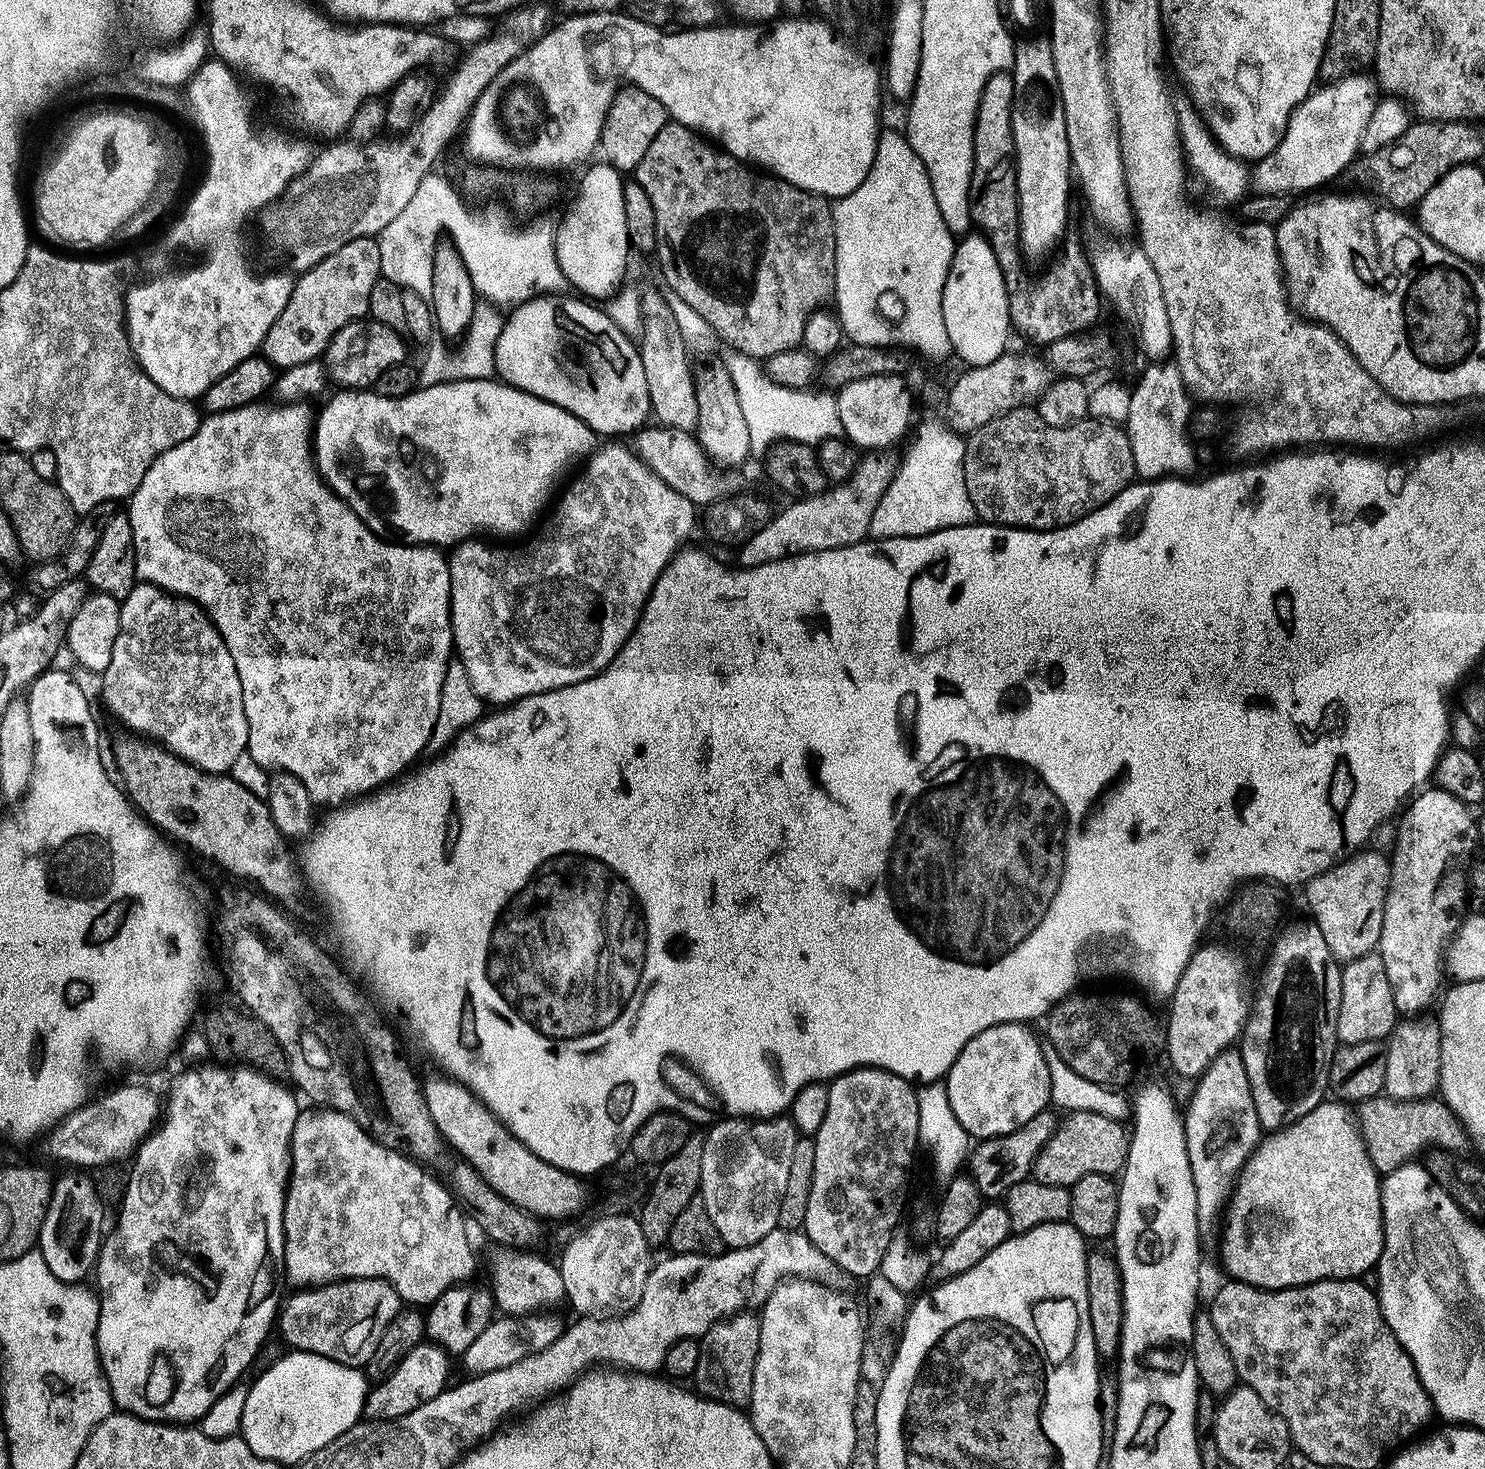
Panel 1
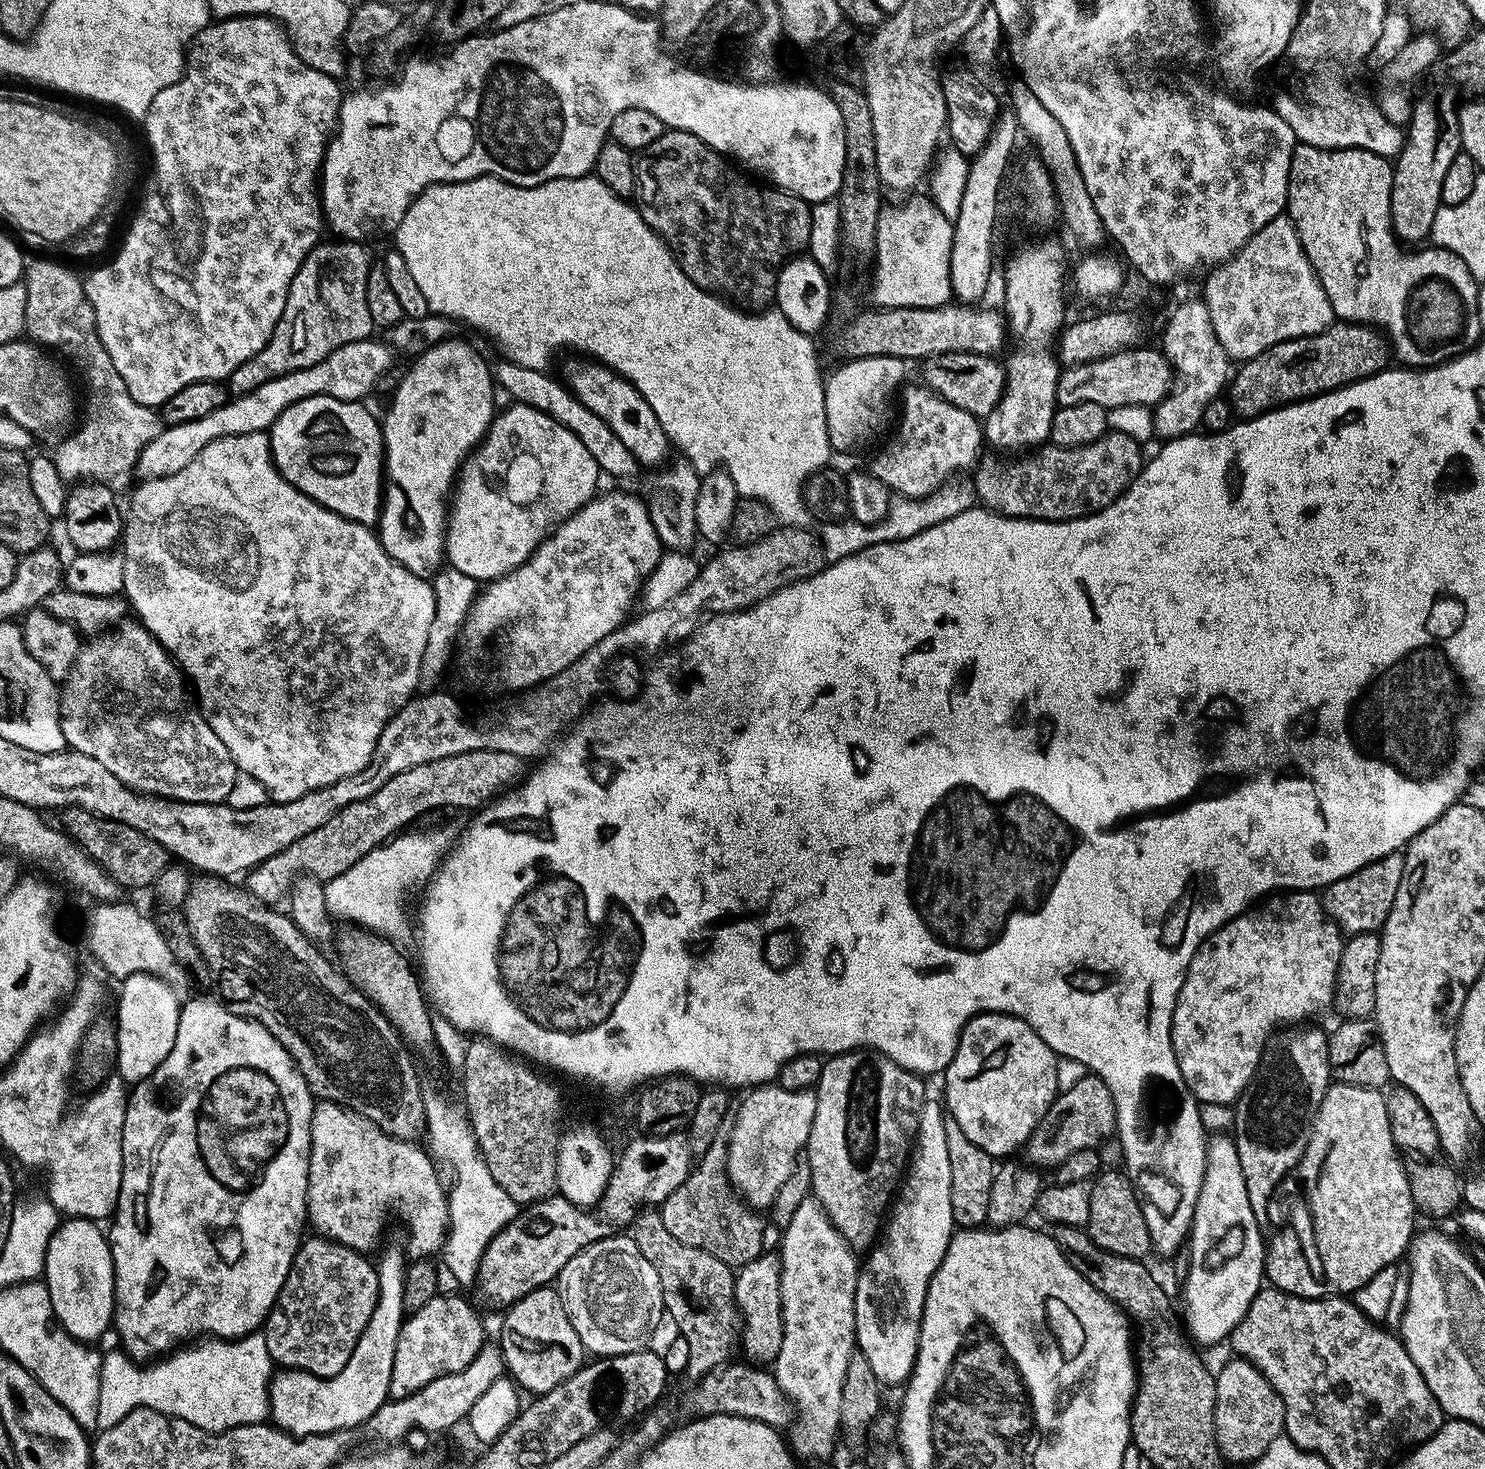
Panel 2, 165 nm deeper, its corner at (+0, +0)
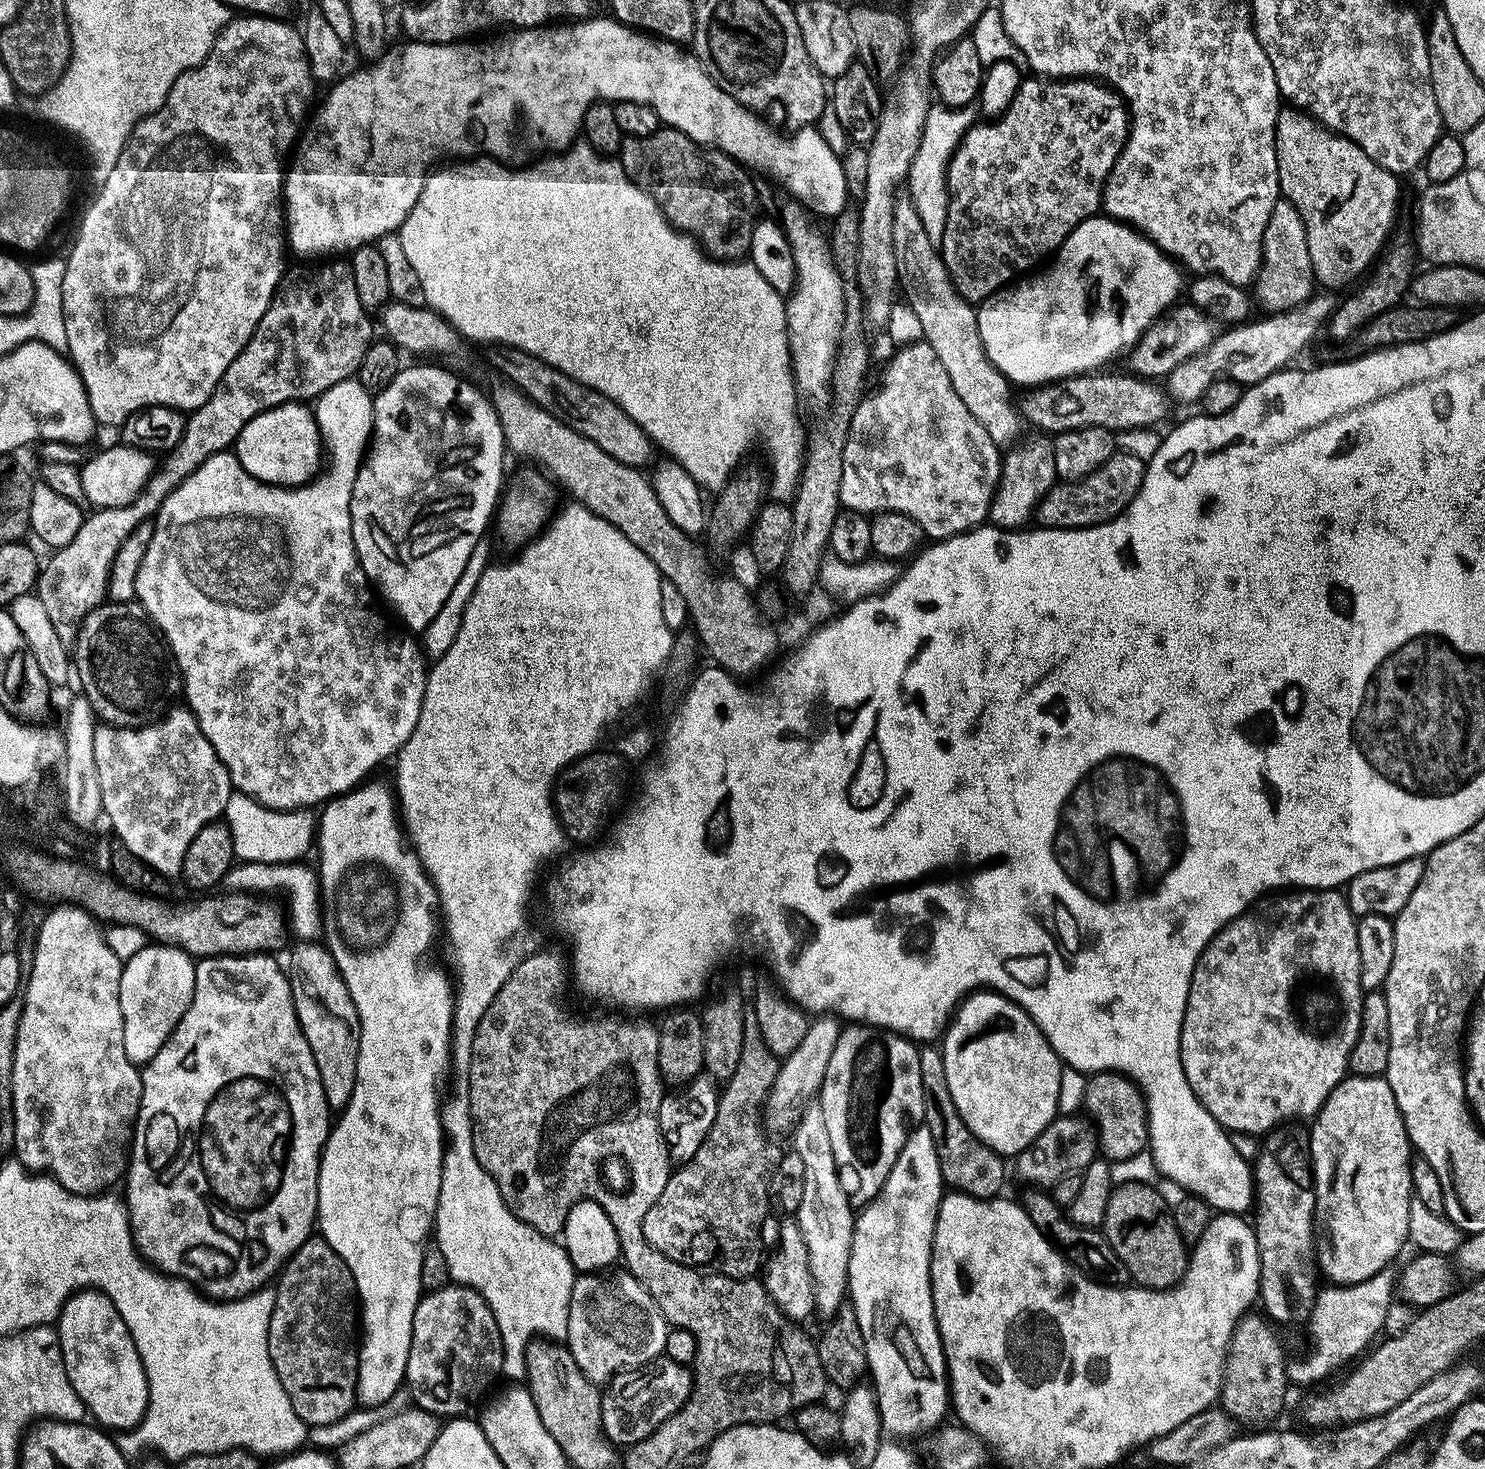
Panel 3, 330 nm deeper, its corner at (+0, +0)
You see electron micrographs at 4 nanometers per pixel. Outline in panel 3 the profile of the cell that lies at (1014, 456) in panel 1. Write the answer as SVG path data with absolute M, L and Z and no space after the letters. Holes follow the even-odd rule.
M1116 451L1105 464L1098 466L1098 470L1094 470L1094 474L1081 480L1053 484L1052 489L1041 498L1040 505L1036 507L1035 523L1041 528L1093 528L1120 516L1122 510L1126 510L1126 506L1130 506L1130 502L1138 494L1145 467L1145 461L1134 458L1134 454Z

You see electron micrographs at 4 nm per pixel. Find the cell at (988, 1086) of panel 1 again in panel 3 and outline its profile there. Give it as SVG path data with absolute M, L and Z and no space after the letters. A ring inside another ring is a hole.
M991 990L971 992L960 1001L942 1033L943 1040L946 1086L950 1086L950 1098L954 1098L954 1106L958 1106L962 1122L966 1122L972 1133L986 1142L986 1146L1005 1158L1015 1158L1058 1115L1058 1086L1062 1067L1059 1054L1050 1046L1040 1027L1015 1002Z

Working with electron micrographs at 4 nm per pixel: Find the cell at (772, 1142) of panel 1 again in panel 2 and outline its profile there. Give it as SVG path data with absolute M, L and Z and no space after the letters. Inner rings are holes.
M756 1086L745 1096L748 1097L741 1102L740 1109L736 1112L736 1121L733 1124L731 1121L730 1131L726 1136L728 1177L745 1204L749 1204L751 1208L757 1210L768 1210L771 1209L774 1198L778 1198L778 1190L782 1190L782 1182L786 1182L786 1178L790 1178L790 1170L794 1170L797 1156L805 1151L810 1126L814 1122L816 1093L812 1090L795 1092L779 1086Z

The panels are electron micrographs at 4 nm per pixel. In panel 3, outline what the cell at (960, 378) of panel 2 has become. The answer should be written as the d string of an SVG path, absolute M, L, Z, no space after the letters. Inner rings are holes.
M1097 370L1091 374L1082 376L1071 376L1059 382L1042 384L1039 388L1034 388L1023 393L1024 397L1019 397L1018 407L1020 415L1033 429L1044 434L1055 434L1066 430L1078 430L1085 426L1102 426L1112 433L1130 430L1131 428L1151 428L1159 425L1159 420L1164 420L1168 416L1168 404L1170 397L1159 383L1142 376L1133 376L1127 371L1108 372L1112 370Z

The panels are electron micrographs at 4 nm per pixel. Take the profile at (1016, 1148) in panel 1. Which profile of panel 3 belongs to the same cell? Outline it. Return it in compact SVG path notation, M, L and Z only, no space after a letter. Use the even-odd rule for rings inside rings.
M1121 1072L1095 1073L1086 1086L1082 1108L1095 1127L1098 1152L1103 1159L1109 1162L1132 1160L1147 1149L1148 1111L1144 1094Z

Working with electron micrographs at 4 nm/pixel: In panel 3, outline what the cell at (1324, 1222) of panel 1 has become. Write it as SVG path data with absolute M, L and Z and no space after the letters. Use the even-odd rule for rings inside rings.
M1345 1076L1339 1086L1326 1098L1326 1102L1321 1106L1311 1121L1310 1139L1308 1150L1310 1153L1310 1164L1312 1167L1312 1178L1316 1189L1317 1197L1328 1196L1328 1265L1323 1265L1322 1272L1334 1284L1357 1284L1366 1282L1374 1274L1378 1274L1382 1269L1389 1267L1392 1259L1403 1250L1404 1244L1408 1240L1408 1226L1410 1222L1410 1202L1414 1199L1411 1170L1414 1161L1414 1149L1408 1143L1408 1131L1402 1122L1402 1114L1398 1110L1398 1102L1394 1098L1394 1090L1390 1090L1387 1079L1384 1076Z

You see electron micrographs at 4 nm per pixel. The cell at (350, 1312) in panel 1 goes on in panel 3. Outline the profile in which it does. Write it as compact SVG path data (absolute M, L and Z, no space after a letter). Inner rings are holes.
M313 1234L280 1269L274 1291L276 1305L270 1314L268 1331L270 1362L274 1362L274 1370L282 1382L282 1390L286 1390L290 1398L290 1406L294 1406L294 1414L302 1418L304 1425L312 1427L313 1424L316 1428L336 1424L348 1415L349 1419L358 1404L358 1297L356 1283L346 1262L338 1258L323 1236Z

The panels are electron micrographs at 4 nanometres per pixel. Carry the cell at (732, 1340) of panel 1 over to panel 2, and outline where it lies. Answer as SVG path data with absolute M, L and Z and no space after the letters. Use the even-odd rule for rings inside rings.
M765 1250L758 1258L746 1262L735 1273L734 1298L738 1313L738 1344L749 1361L757 1366L771 1365L782 1350L782 1274L780 1258L775 1251Z

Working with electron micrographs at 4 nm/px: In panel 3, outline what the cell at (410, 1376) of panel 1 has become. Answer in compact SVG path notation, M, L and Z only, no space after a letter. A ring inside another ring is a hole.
M449 1282L443 1288L439 1288L437 1292L430 1292L421 1295L418 1306L414 1310L414 1330L412 1331L412 1341L410 1342L410 1358L406 1362L406 1388L412 1391L411 1403L417 1408L424 1409L425 1412L432 1413L433 1417L453 1418L463 1417L468 1411L467 1408L471 1404L476 1404L484 1396L484 1391L491 1386L496 1380L496 1375L499 1377L504 1371L504 1343L500 1337L498 1330L498 1322L494 1322L494 1314L490 1310L488 1303L480 1297L472 1288L467 1288L465 1284L457 1284Z

